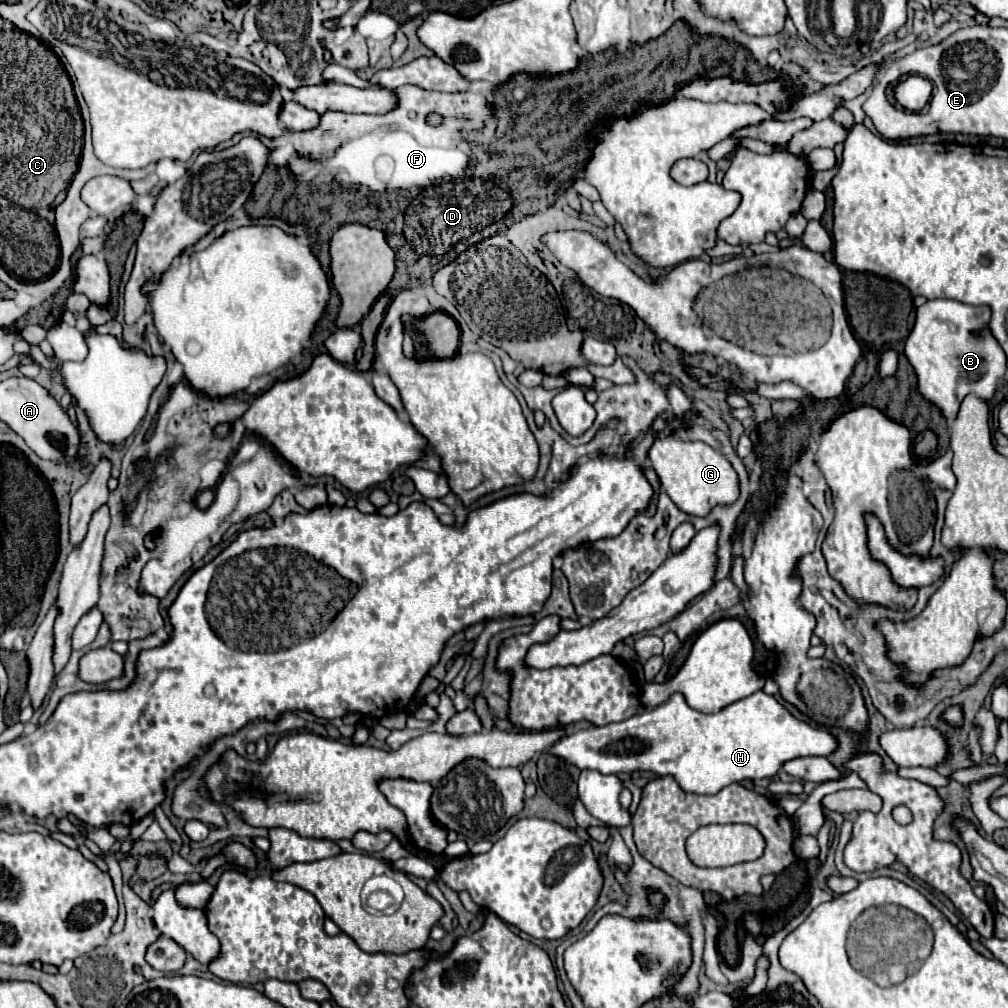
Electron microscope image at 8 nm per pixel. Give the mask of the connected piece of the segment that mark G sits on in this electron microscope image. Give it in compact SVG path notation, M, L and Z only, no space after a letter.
M675 435L655 439L649 449L649 461L657 471L665 493L689 517L707 517L717 505L731 505L739 499L739 477L721 451L701 441L681 441Z

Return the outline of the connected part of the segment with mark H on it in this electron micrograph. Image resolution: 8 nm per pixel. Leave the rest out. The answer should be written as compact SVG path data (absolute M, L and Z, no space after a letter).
M757 691L751 697L739 699L717 713L701 713L687 705L681 693L673 693L665 703L643 711L641 715L633 715L619 723L609 723L603 727L589 727L583 731L573 731L563 737L557 745L549 749L549 753L559 753L565 761L571 761L579 769L595 769L603 775L611 773L633 773L633 771L651 771L655 775L671 775L683 791L713 795L721 791L725 785L743 781L743 779L775 779L781 771L783 763L809 757L823 755L829 757L837 749L837 737L825 729L815 727L813 723L799 721L793 717L789 709L785 709L775 697Z

